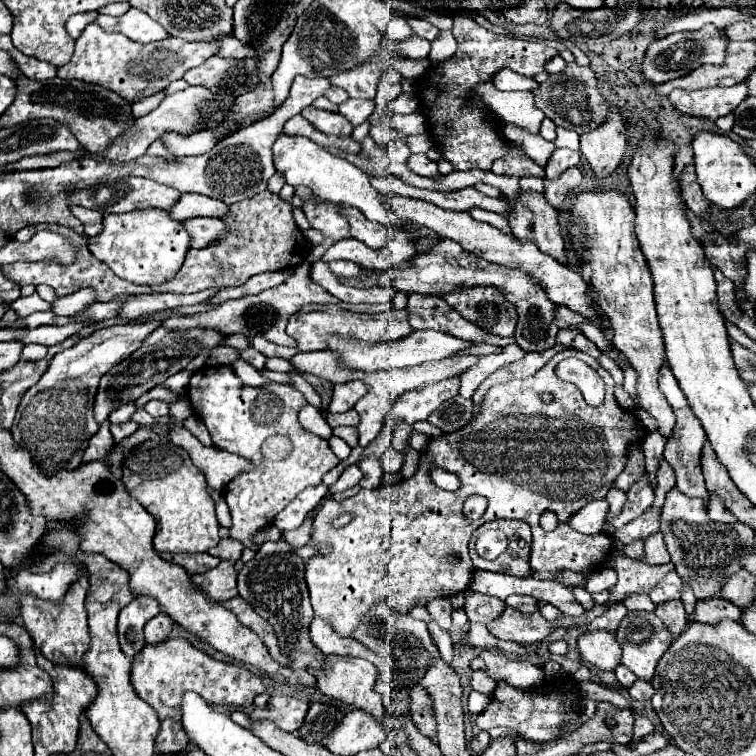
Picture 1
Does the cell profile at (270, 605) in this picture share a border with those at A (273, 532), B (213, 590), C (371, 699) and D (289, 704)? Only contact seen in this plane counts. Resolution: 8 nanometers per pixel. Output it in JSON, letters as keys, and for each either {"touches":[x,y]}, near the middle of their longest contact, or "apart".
{"A":{"touches":[272,541]},"B":{"touches":[236,583]},"C":{"touches":[319,667]},"D":"apart"}

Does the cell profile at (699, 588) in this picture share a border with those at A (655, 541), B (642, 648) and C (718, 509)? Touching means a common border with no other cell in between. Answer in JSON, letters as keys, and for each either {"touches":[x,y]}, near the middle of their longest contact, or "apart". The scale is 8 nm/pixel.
{"A":{"touches":[666,545]},"B":"apart","C":{"touches":[714,520]}}

